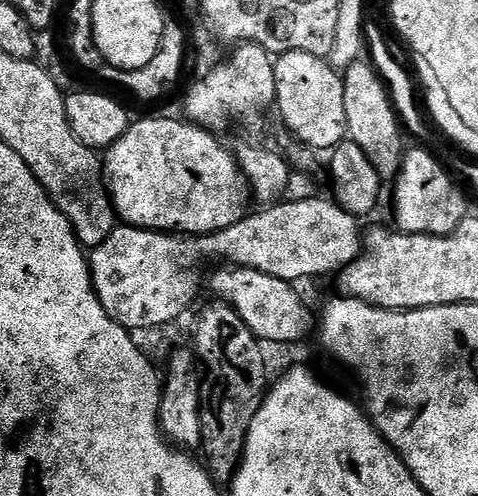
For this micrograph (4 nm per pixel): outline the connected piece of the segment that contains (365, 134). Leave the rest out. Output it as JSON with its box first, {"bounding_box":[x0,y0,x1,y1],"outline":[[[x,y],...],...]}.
{"bounding_box":[343,61,406,181],"outline":[[[357,61],[343,72],[344,96],[346,97],[346,121],[351,142],[357,143],[370,157],[370,165],[379,173],[381,180],[392,181],[400,173],[404,161],[406,144],[400,136],[402,123],[384,85],[384,80],[376,73],[375,67],[368,61]]]}

